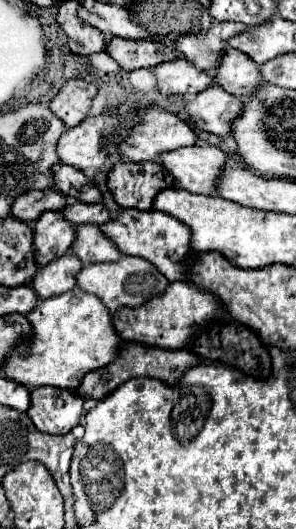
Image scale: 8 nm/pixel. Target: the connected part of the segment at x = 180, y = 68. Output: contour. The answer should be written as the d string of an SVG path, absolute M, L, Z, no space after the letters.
M183 58L163 62L161 66L155 66L151 72L157 78L159 92L165 96L171 94L195 96L199 90L205 90L207 86L215 86L215 80L209 72L195 70L195 66L183 62Z

